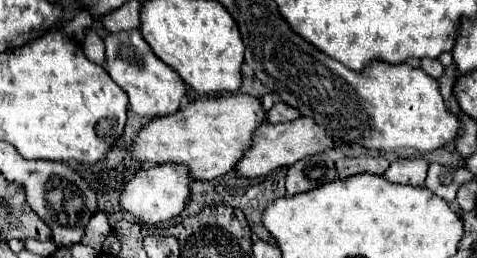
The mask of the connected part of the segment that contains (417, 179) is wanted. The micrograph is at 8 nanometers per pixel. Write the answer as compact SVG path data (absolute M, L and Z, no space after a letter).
M397 159L385 171L385 177L393 183L407 183L407 185L423 185L427 177L429 163L425 159Z

